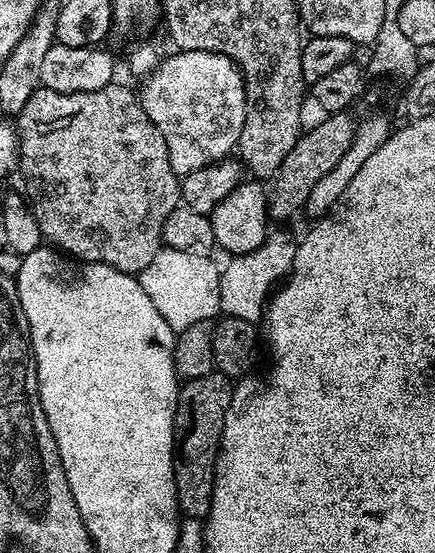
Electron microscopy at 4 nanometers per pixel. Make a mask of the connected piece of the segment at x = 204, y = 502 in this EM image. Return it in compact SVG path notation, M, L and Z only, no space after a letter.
M213 370L202 378L185 380L176 394L176 438L172 454L176 497L181 513L203 521L208 515L216 481L216 460L220 457L220 439L226 410L230 410L233 381Z

